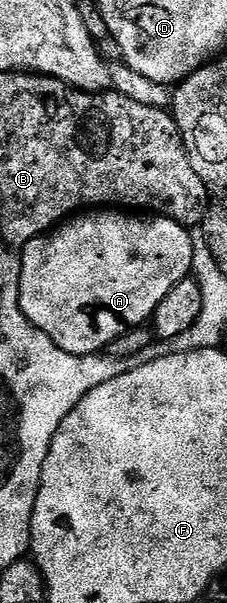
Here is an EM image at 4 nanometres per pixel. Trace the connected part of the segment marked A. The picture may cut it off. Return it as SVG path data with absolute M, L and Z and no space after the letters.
M97 208L92 212L78 213L48 234L28 242L19 257L21 311L32 326L51 336L63 352L72 354L104 351L131 328L144 327L152 319L155 308L159 308L159 300L163 300L175 284L190 277L193 269L191 233L186 227L170 218L141 217L117 208Z

